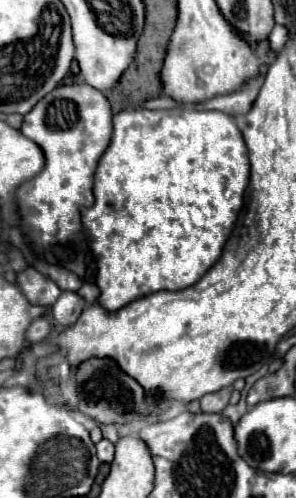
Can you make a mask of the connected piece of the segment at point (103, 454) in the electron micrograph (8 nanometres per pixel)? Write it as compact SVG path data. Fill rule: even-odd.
M101 439L97 443L97 457L103 461L103 463L111 463L113 457L115 457L115 445L107 439Z

